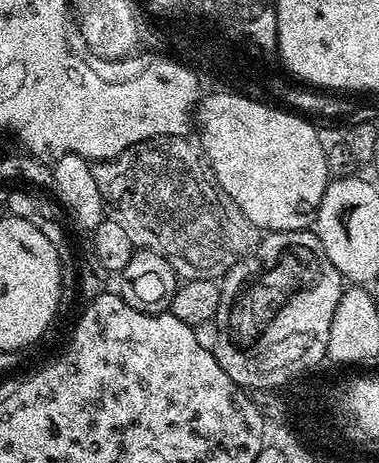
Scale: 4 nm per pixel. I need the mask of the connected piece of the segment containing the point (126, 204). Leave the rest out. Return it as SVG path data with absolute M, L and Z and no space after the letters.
M157 136L145 140L110 160L97 161L94 173L109 219L120 222L128 238L132 238L135 249L163 256L174 267L175 276L183 281L221 281L226 272L236 266L236 262L258 247L259 228L244 218L240 206L236 206L219 186L209 163L193 139L186 136Z

